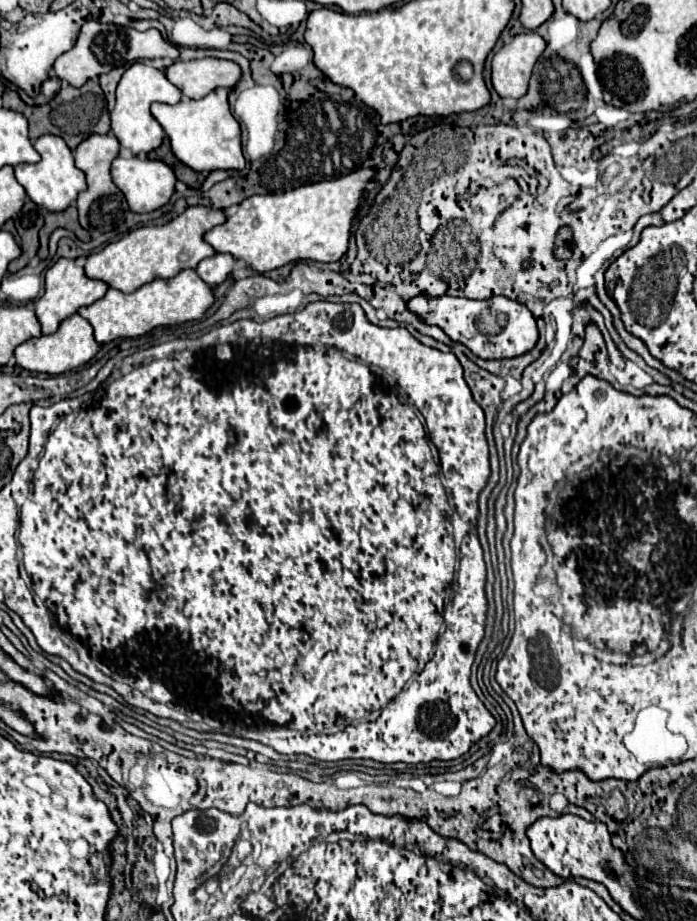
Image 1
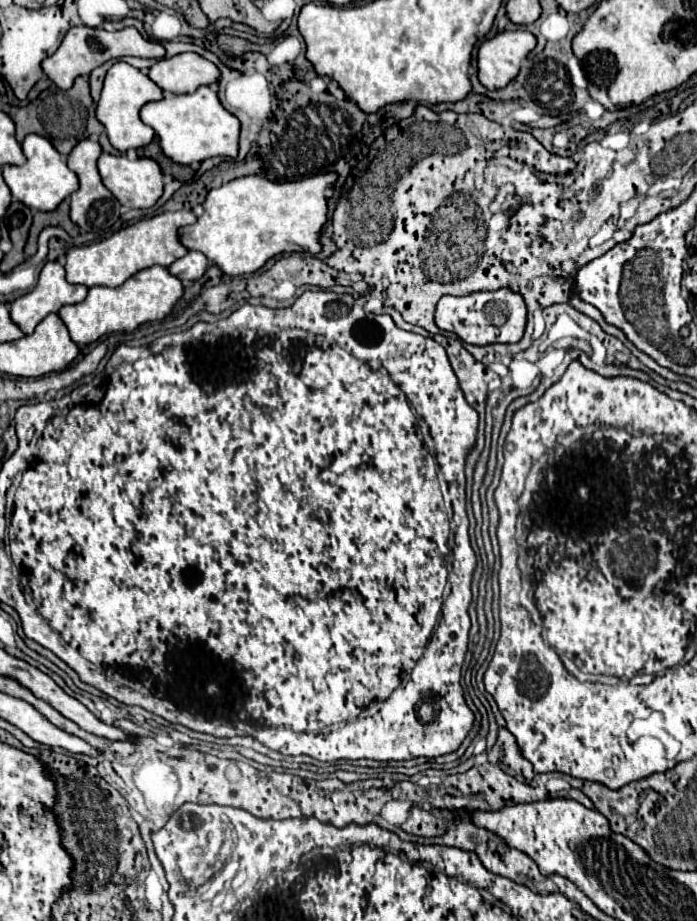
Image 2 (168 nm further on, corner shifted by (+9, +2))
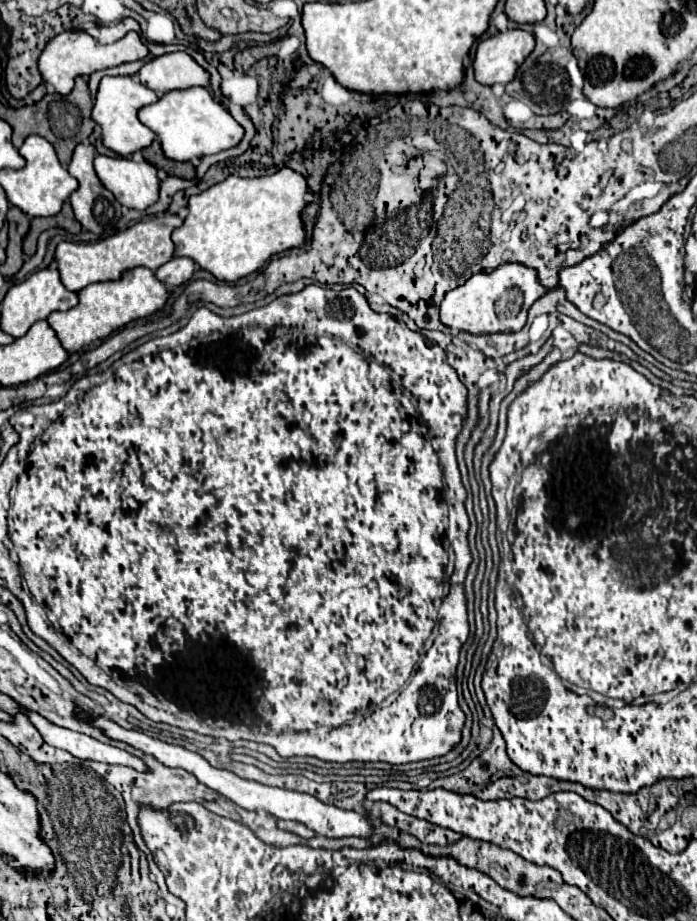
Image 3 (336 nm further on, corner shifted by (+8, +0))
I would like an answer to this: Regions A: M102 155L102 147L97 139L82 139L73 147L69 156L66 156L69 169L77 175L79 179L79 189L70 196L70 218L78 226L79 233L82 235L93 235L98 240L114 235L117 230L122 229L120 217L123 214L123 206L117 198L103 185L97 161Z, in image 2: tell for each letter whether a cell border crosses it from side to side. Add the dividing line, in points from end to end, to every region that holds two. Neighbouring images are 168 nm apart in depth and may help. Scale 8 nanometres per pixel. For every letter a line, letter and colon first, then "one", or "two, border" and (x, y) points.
A: one

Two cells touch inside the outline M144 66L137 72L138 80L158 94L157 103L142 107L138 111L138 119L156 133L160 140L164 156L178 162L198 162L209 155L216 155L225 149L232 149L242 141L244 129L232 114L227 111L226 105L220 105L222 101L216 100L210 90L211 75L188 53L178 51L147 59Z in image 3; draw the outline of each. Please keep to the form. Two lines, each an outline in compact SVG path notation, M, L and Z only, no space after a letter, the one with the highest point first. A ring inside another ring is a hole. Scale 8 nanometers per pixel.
M184 51L145 61L144 66L137 72L138 80L158 96L164 96L168 91L197 86L210 88L210 73Z
M197 86L168 91L159 96L157 103L139 109L138 119L156 133L165 157L178 162L198 162L206 156L236 147L244 137L242 125L221 103L210 88Z

